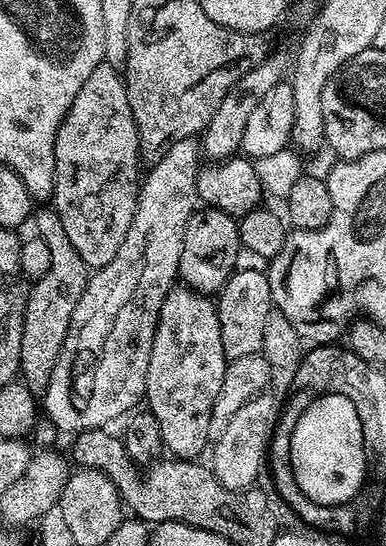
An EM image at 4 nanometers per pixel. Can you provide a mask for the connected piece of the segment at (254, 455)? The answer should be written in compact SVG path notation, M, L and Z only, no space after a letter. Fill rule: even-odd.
M263 393L252 397L224 425L224 433L220 433L213 440L214 463L212 470L218 479L218 486L228 491L245 492L255 486L258 474L264 470L270 449L270 437L278 425L280 402L271 393Z

